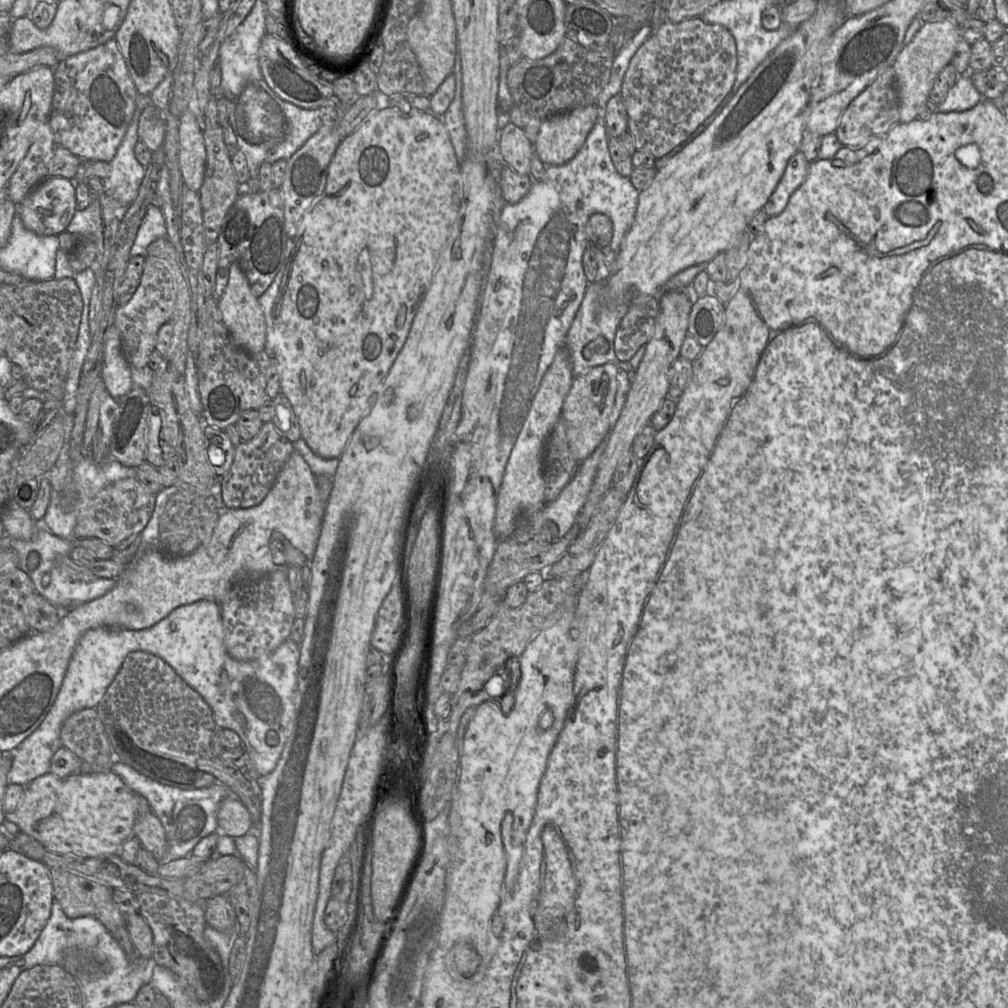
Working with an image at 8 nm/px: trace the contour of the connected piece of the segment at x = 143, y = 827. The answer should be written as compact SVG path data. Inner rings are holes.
M152 811L137 818L134 835L140 840L141 846L149 851L155 859L164 858L167 850L165 830Z

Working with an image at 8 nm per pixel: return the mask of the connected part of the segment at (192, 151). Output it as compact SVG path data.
M190 109L180 117L179 165L185 186L198 192L205 178L206 148L203 131Z

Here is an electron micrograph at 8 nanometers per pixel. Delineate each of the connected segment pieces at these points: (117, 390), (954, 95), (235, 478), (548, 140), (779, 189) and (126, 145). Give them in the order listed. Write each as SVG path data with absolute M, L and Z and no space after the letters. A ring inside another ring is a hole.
M112 323L107 326L107 328L104 331L103 334L103 366L101 370L101 378L102 381L104 382L106 391L114 398L114 399L119 399L122 396L126 395L134 386L131 378L131 370L132 368L136 367L131 367L130 364L126 361L122 349L121 349L121 342L120 342L120 336L119 336L119 331L115 327L115 325Z
M966 73L958 77L945 100L938 104L938 112L965 111L976 106L982 99L983 96L973 85L969 73Z
M272 422L263 423L258 434L235 447L235 457L227 474L221 478L222 499L227 509L246 509L260 504L295 451L290 440L284 437Z
M596 105L576 108L548 118L540 127L533 144L534 153L546 166L558 166L569 162L584 144L598 118L603 118Z
M796 152L788 161L785 171L777 186L763 206L769 217L781 214L792 194L805 181L810 169L810 162L803 153Z
M137 95L137 108L128 129L118 147L115 157L109 162L111 170L103 179L104 191L124 207L129 207L137 198L139 188L146 175L146 167L135 156L139 140L138 125L141 112L151 104L150 96Z

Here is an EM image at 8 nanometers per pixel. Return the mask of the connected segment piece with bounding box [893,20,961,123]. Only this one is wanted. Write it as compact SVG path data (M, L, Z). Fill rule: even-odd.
M948 20L923 22L922 27L910 43L901 49L893 64L901 123L917 119L919 111L929 99L934 80L941 70L951 62L955 47L960 39L958 24Z

